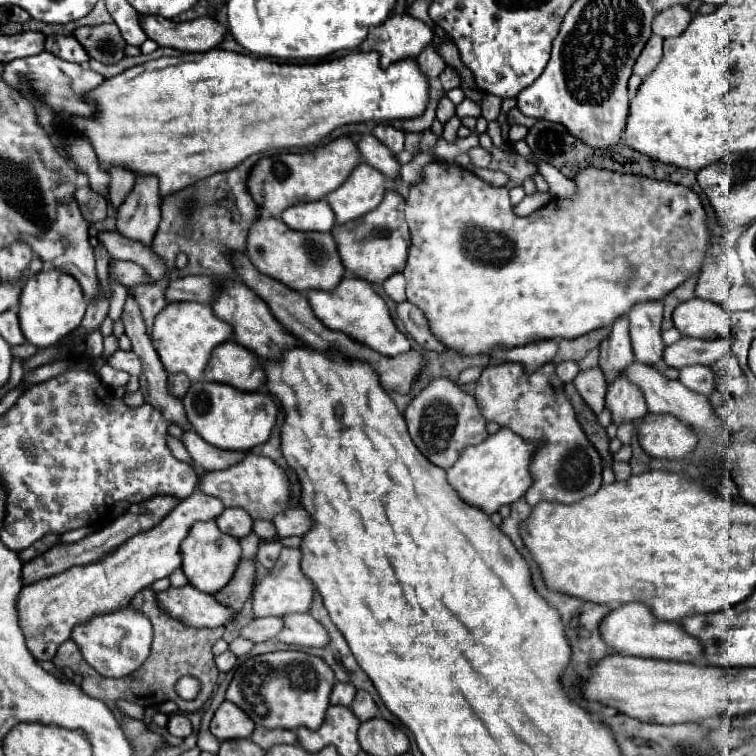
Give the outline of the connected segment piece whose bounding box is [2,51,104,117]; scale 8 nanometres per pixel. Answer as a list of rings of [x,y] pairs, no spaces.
[[[40,53],[34,57],[24,57],[24,59],[16,59],[4,65],[2,69],[2,77],[8,85],[16,85],[16,77],[26,75],[32,85],[36,87],[36,93],[56,111],[56,113],[68,113],[68,115],[78,115],[78,117],[94,117],[96,113],[96,103],[88,99],[88,93],[92,93],[100,83],[104,83],[104,77],[84,65],[78,63],[70,63],[64,61],[52,53]]]

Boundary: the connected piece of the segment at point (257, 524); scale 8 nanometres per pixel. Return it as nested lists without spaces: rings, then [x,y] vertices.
[[[254,521],[254,529],[252,531],[262,539],[278,539],[276,529],[274,529],[274,525],[270,521]]]

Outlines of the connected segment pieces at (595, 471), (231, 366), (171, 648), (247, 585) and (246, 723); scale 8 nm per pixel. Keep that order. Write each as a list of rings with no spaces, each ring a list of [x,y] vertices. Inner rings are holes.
[[[488,365],[480,379],[476,381],[476,403],[480,407],[480,413],[484,415],[484,419],[498,423],[500,427],[508,427],[514,433],[518,433],[520,437],[528,439],[528,441],[540,441],[538,453],[534,453],[534,461],[532,461],[532,475],[534,475],[534,483],[532,487],[526,491],[526,501],[534,507],[540,501],[582,501],[586,495],[594,495],[598,491],[598,487],[602,485],[602,459],[596,453],[596,449],[590,445],[590,441],[586,441],[586,435],[582,433],[576,417],[574,417],[574,409],[564,393],[564,383],[556,377],[554,373],[554,365],[544,365],[542,369],[538,369],[538,373],[524,373],[524,369],[520,365]]]
[[[236,341],[218,345],[208,361],[206,381],[222,381],[242,391],[258,391],[266,383],[266,371],[262,361]]]
[[[152,623],[152,627],[154,627],[154,641],[152,641],[150,657],[144,661],[144,665],[138,671],[134,671],[126,677],[108,679],[108,677],[102,677],[98,673],[92,673],[90,665],[86,661],[82,661],[82,655],[78,651],[78,647],[74,647],[72,641],[64,641],[52,661],[60,669],[70,667],[74,673],[80,673],[84,677],[82,679],[82,691],[86,695],[98,697],[106,703],[110,701],[110,705],[124,699],[124,701],[130,701],[130,703],[152,707],[152,705],[160,705],[160,703],[172,699],[180,707],[180,711],[198,711],[206,703],[206,699],[210,697],[210,693],[216,685],[218,667],[214,665],[212,645],[223,636],[225,627],[216,629],[193,628],[178,625],[178,623]],[[184,675],[196,677],[200,681],[200,693],[192,701],[184,701],[176,693],[176,681]]]
[[[242,559],[230,585],[226,585],[226,589],[222,589],[222,593],[216,593],[214,597],[218,597],[218,601],[222,601],[224,605],[230,605],[230,609],[242,609],[244,601],[252,595],[252,589],[256,585],[254,579],[256,559]]]
[[[224,701],[210,721],[210,731],[220,741],[244,739],[254,731],[254,721],[238,705]]]

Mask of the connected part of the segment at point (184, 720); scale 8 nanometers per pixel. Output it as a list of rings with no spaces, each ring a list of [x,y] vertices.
[[[174,713],[168,719],[168,733],[174,737],[182,737],[186,739],[192,733],[192,723],[184,713]]]

